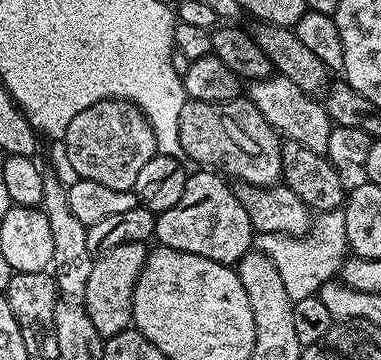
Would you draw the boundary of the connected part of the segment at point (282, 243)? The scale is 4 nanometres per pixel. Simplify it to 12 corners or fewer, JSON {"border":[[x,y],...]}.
{"border":[[344,211],[305,237],[257,233],[291,301],[333,280],[348,251]]}

